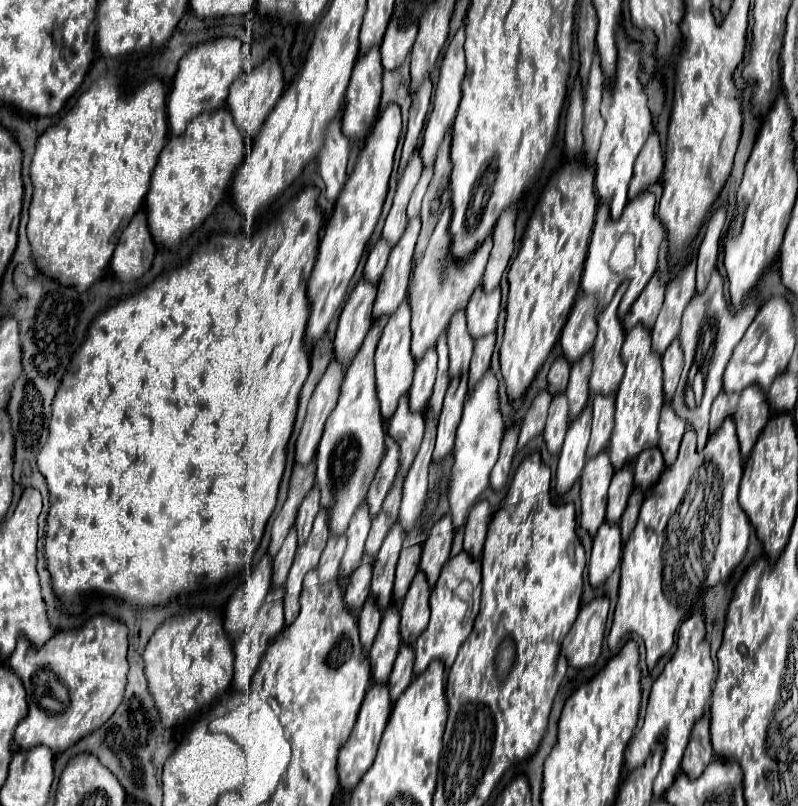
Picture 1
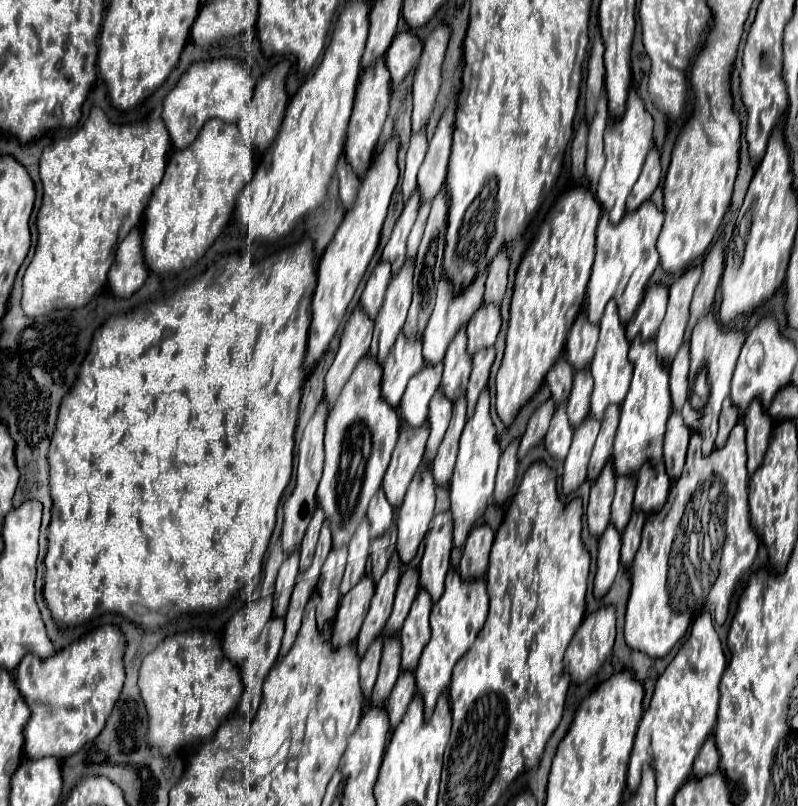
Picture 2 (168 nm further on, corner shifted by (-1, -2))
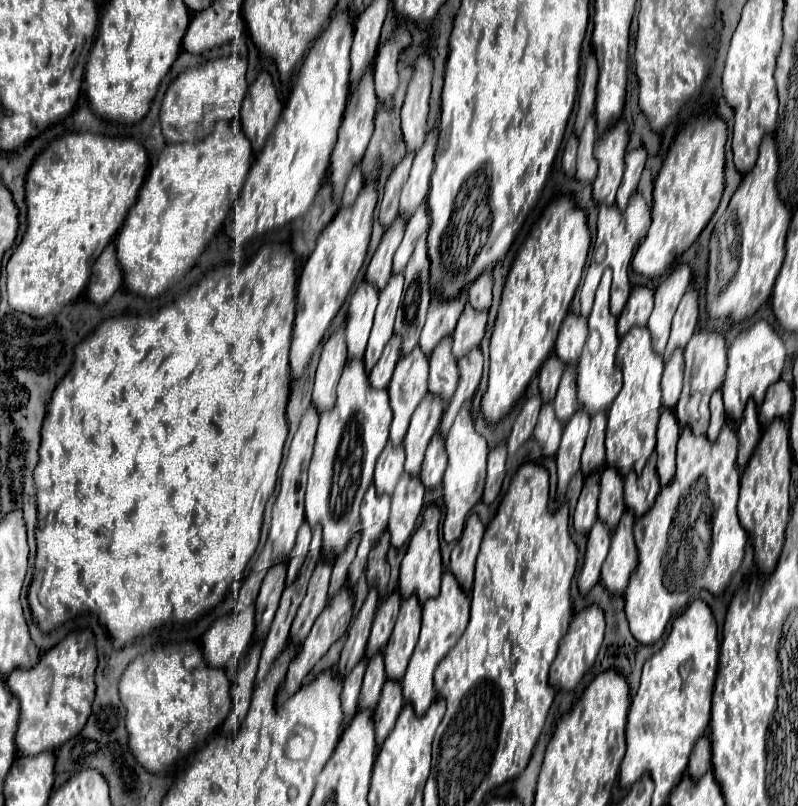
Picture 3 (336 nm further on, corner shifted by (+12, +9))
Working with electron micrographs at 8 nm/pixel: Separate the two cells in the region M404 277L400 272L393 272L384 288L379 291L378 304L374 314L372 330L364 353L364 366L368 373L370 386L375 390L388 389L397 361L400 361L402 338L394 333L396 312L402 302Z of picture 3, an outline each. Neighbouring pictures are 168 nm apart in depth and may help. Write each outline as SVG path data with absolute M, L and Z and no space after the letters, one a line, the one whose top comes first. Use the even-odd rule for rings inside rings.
M393 272L384 288L379 291L372 330L364 353L364 366L367 373L370 373L377 364L383 349L394 334L394 321L402 302L403 288L403 274Z
M397 333L387 342L379 361L368 373L370 386L375 390L388 389L397 361L400 361L402 338Z

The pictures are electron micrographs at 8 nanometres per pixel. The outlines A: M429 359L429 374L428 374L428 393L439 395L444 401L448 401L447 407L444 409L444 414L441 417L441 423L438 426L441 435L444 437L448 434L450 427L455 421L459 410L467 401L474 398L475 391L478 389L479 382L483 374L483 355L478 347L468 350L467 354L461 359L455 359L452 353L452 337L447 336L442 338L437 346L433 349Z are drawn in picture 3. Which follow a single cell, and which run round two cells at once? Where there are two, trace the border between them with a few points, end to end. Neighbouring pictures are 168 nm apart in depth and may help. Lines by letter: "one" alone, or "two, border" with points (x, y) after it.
A: two, border (458, 359), (457, 368), (459, 376), (450, 401)

